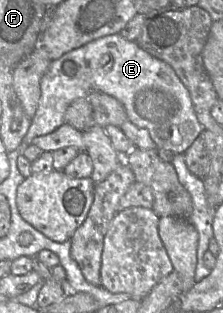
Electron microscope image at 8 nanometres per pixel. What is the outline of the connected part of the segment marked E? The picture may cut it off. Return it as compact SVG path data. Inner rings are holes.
M119 33L107 35L73 49L60 58L51 61L48 70L40 81L41 97L34 117L31 119L28 132L23 139L22 146L32 145L34 138L47 135L65 123L65 112L68 106L75 100L87 98L95 91L106 93L116 98L124 107L128 120L148 131L157 148L169 150L174 154L183 154L194 142L204 128L199 123L188 90L183 85L174 69L166 62L157 59L142 49L136 41L129 41ZM65 61L75 63L75 74L65 74L62 65ZM161 128L168 128L169 132L181 137L179 144L173 144L169 139L162 139L158 135Z

